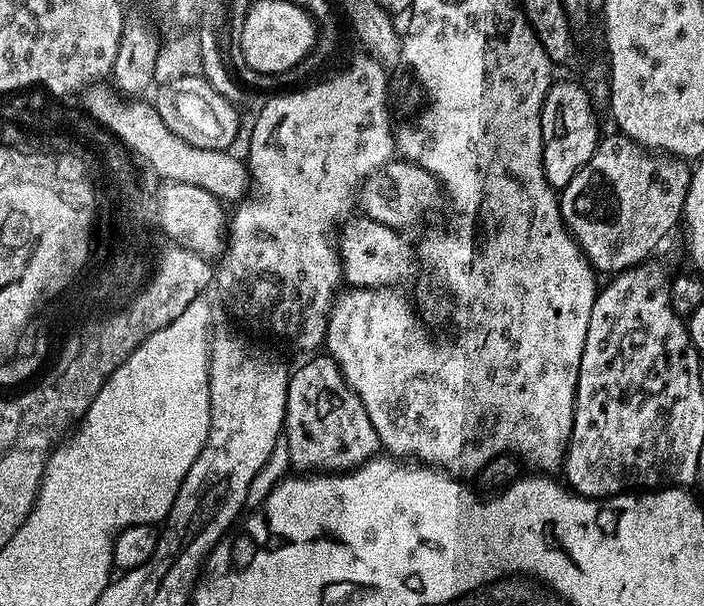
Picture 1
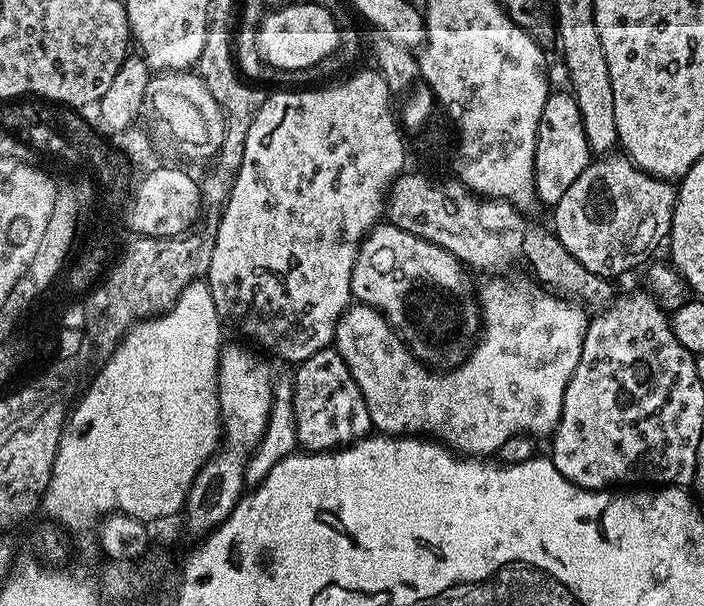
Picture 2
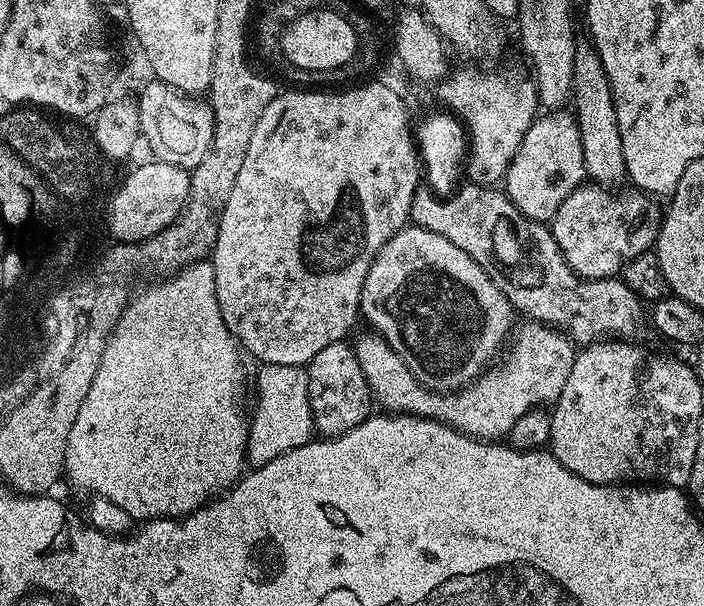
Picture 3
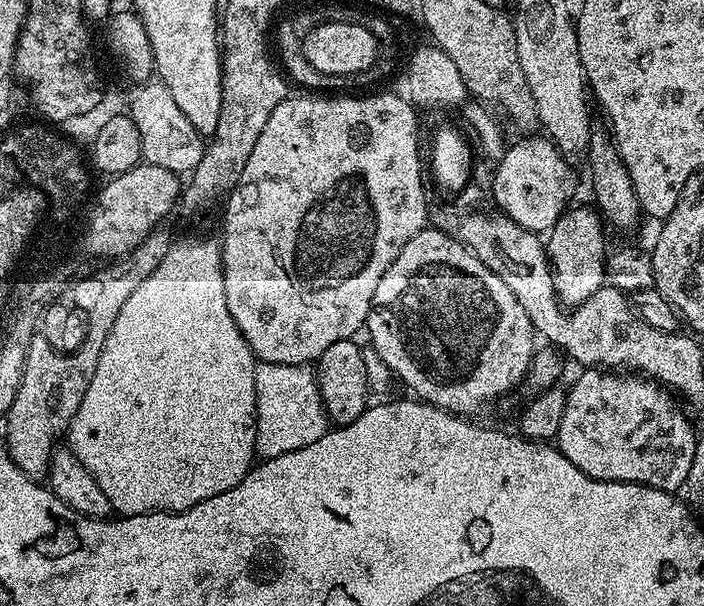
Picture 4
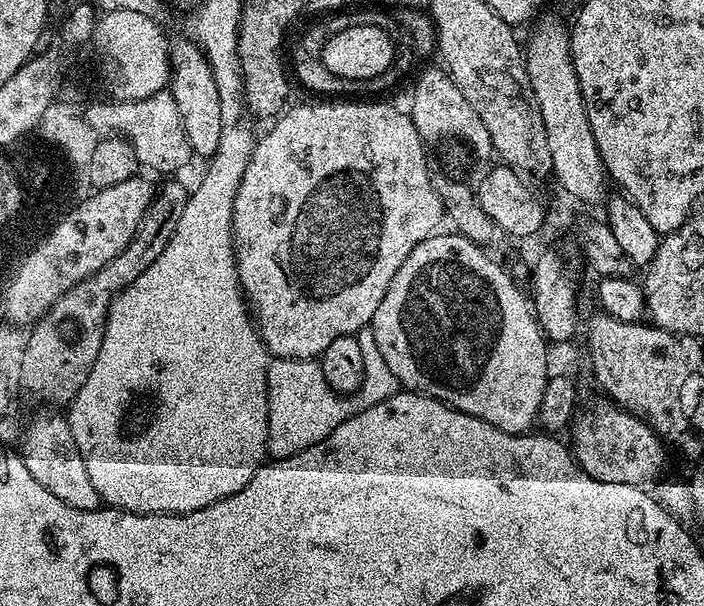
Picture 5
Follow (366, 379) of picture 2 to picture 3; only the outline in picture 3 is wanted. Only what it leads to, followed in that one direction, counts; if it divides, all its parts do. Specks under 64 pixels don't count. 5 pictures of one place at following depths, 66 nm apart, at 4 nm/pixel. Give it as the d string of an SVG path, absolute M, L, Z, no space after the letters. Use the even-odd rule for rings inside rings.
M539 322L526 324L524 333L517 338L508 361L501 368L489 367L478 379L455 392L433 392L431 388L420 384L418 378L414 378L414 374L406 366L406 362L402 362L402 358L398 358L398 354L388 345L387 340L376 335L375 331L368 330L365 336L354 340L354 347L358 366L362 366L362 374L368 379L368 389L372 392L373 401L379 407L381 404L384 407L381 409L385 413L422 416L425 420L437 420L457 428L459 432L463 432L474 440L496 442L507 437L518 418L532 409L551 405L560 397L562 386L566 386L566 378L570 378L570 370L576 361L577 349L573 341L561 329Z

